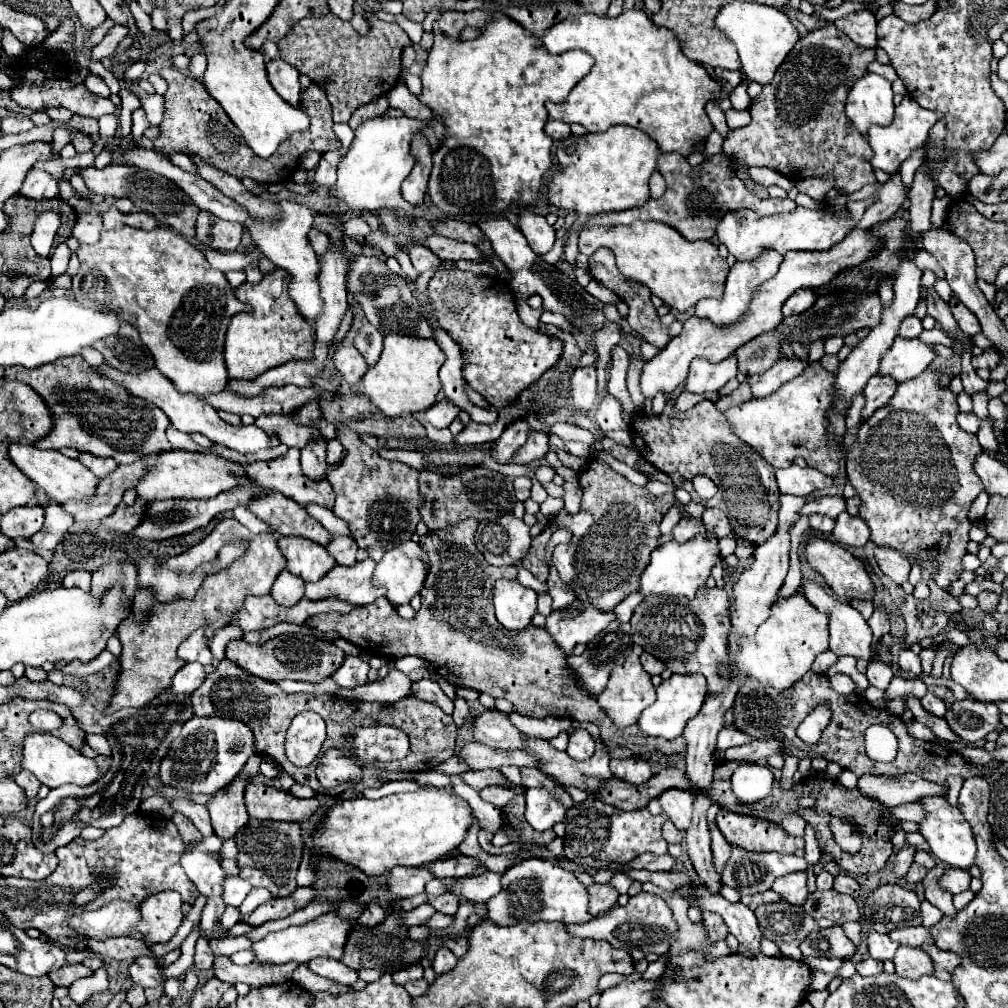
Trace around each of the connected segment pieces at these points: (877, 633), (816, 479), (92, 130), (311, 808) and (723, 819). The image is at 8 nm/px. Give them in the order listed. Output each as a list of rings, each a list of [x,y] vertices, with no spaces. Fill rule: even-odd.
[[[876,607],[874,615],[868,619],[868,625],[874,633],[874,637],[872,637],[872,647],[874,647],[874,643],[878,643],[878,639],[890,631],[890,621],[888,621],[886,611],[882,607]]]
[[[792,463],[786,469],[776,469],[776,479],[780,493],[790,495],[810,495],[812,491],[832,485],[832,479],[820,473],[818,469],[798,467],[796,463]]]
[[[74,115],[74,117],[70,119],[70,125],[72,125],[74,129],[82,131],[84,135],[88,135],[90,139],[96,139],[96,137],[98,137],[98,121],[96,121],[96,119]]]
[[[250,781],[244,791],[244,805],[252,819],[302,821],[312,815],[320,803],[316,799],[296,799],[288,791]]]
[[[718,811],[716,825],[730,845],[746,851],[792,855],[804,847],[802,837],[788,835],[780,825],[746,815],[732,815],[732,811]]]

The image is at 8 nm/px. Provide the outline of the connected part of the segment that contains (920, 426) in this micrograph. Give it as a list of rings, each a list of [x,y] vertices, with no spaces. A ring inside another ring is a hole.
[[[930,367],[918,377],[898,383],[894,397],[860,425],[856,441],[846,453],[846,473],[848,483],[856,489],[856,495],[860,497],[858,515],[870,527],[870,539],[876,545],[888,545],[908,555],[924,551],[932,553],[938,559],[938,573],[934,575],[934,581],[948,591],[950,581],[958,579],[960,571],[964,569],[960,559],[966,553],[968,529],[972,525],[966,517],[972,501],[978,497],[980,491],[984,491],[984,485],[980,483],[980,477],[972,471],[972,459],[982,451],[982,447],[974,433],[966,433],[958,427],[956,395],[950,391],[950,387],[940,387],[938,381],[942,375],[942,371]],[[946,531],[952,537],[948,551],[960,551],[960,555],[942,555],[938,551],[938,539]]]

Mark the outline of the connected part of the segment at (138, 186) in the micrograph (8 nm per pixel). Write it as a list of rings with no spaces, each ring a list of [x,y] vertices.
[[[108,165],[104,169],[86,167],[86,169],[80,169],[80,175],[84,177],[84,181],[92,193],[104,195],[104,197],[114,197],[114,199],[128,197],[138,211],[154,215],[158,221],[170,225],[180,235],[186,235],[186,237],[194,235],[194,223],[196,223],[198,207],[170,179],[150,177],[146,171],[140,173],[138,167],[134,167],[134,165]]]

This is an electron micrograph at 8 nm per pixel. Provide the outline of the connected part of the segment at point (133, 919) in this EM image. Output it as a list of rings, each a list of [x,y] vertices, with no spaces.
[[[110,901],[100,909],[70,917],[70,927],[80,935],[98,941],[106,941],[110,937],[132,937],[142,941],[144,935],[138,931],[140,921],[142,913],[138,905],[128,901]]]

